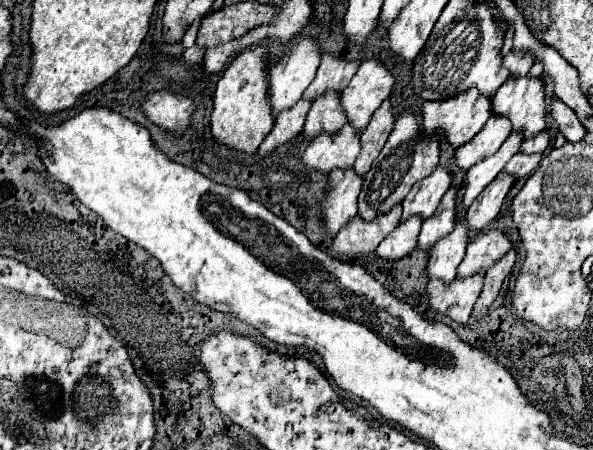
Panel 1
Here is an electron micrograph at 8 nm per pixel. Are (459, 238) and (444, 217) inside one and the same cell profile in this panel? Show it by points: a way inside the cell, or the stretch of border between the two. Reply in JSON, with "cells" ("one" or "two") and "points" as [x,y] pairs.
{"cells":"two","points":[[430,251],[433,249],[433,246],[443,236],[447,236],[447,234],[450,234],[453,231],[457,218]]}

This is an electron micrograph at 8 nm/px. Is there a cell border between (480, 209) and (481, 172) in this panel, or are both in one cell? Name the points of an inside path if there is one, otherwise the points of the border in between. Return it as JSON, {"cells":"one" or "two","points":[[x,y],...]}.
{"cells":"two","points":[[466,209],[504,171]]}

